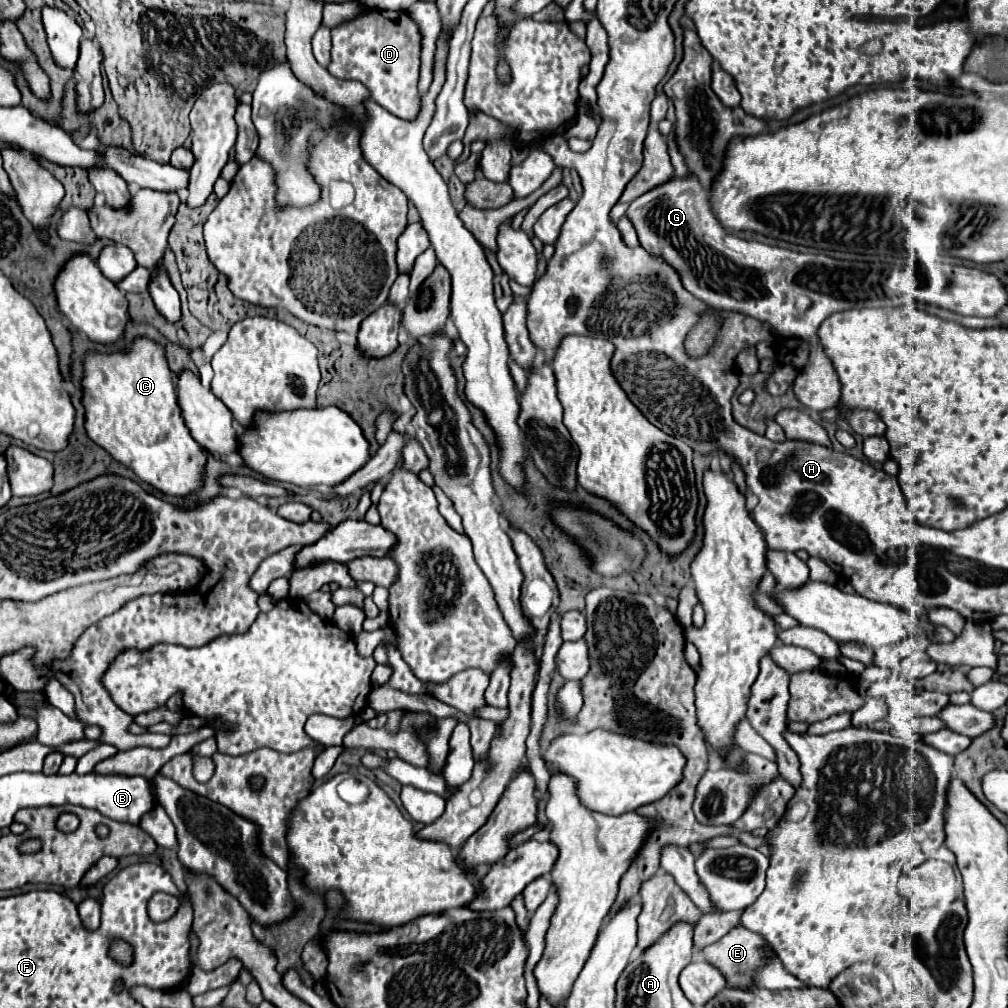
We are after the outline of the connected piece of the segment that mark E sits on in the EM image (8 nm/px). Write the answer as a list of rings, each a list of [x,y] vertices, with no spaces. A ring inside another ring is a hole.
[[[738,925],[720,941],[708,945],[704,949],[704,955],[708,963],[722,969],[728,987],[752,989],[756,987],[752,981],[756,965],[760,965],[764,957],[764,951],[760,951],[764,943],[766,941],[758,937],[758,933],[750,933],[746,927]]]

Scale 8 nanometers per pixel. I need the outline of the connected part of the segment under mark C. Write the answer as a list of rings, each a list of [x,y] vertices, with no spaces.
[[[138,339],[126,351],[126,355],[86,355],[84,407],[88,437],[104,447],[118,463],[124,463],[130,471],[134,471],[134,475],[144,483],[174,497],[188,497],[204,487],[208,453],[196,443],[184,423],[172,371],[168,369],[162,347],[158,347],[154,341]]]

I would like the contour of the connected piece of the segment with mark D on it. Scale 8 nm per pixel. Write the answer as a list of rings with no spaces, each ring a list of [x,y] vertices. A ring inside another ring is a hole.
[[[364,9],[354,19],[332,29],[332,57],[328,73],[338,79],[354,79],[366,85],[370,97],[392,115],[414,121],[422,109],[418,91],[422,33],[406,11]]]

